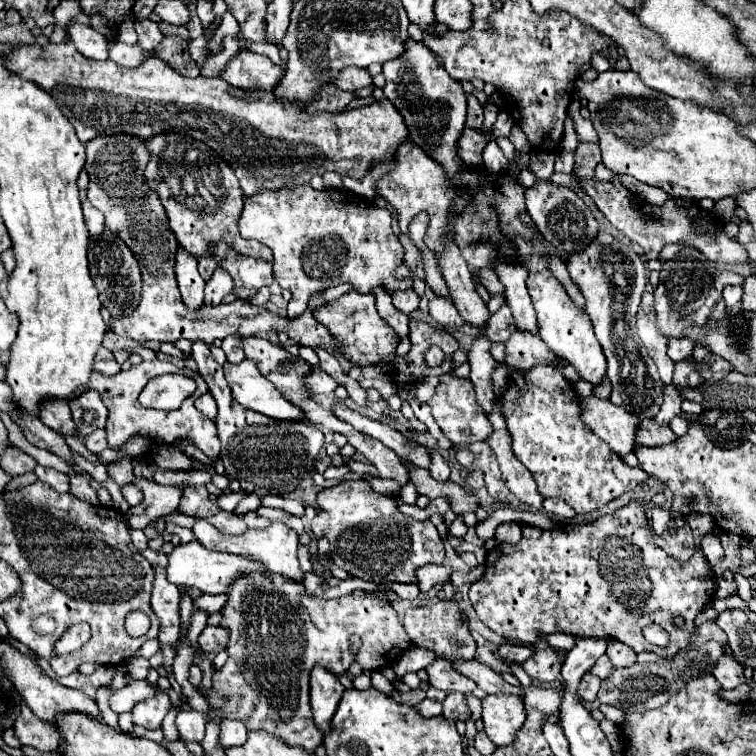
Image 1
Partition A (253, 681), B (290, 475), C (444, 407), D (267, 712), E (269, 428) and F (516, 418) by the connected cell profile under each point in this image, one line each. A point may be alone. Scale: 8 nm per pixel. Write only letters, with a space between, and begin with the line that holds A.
A D
B E
C
F

